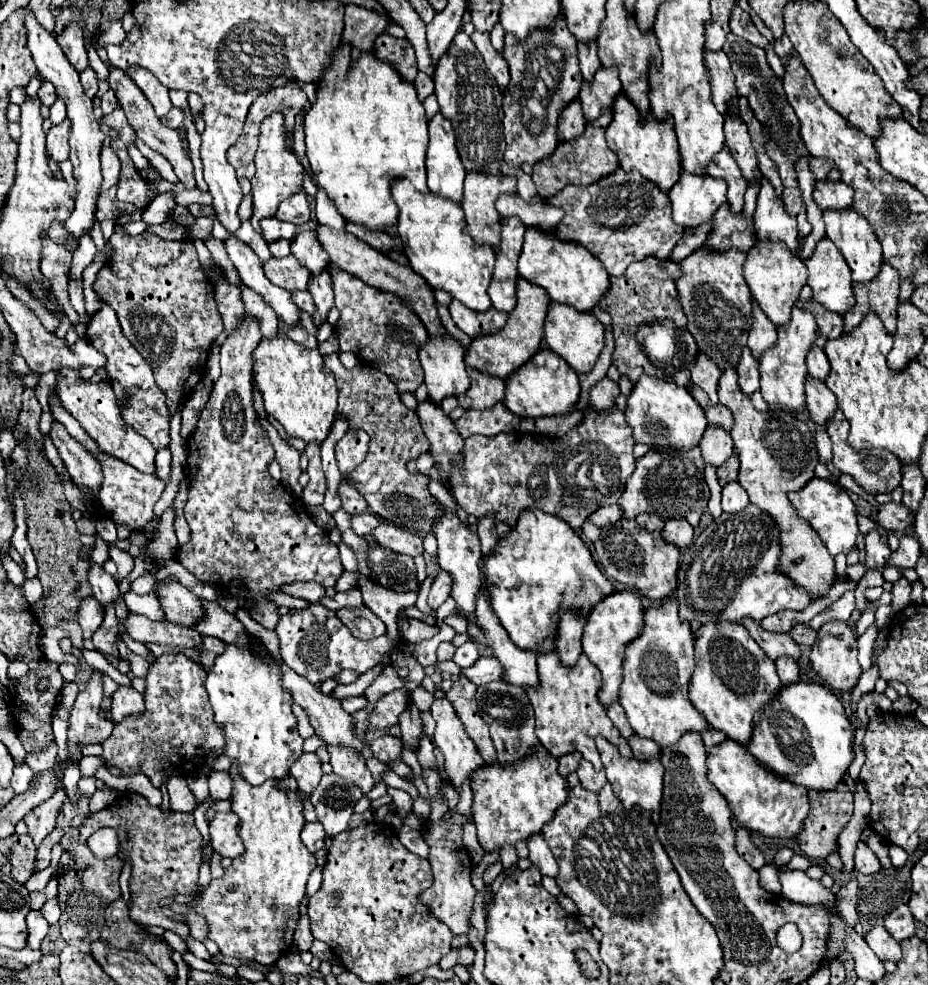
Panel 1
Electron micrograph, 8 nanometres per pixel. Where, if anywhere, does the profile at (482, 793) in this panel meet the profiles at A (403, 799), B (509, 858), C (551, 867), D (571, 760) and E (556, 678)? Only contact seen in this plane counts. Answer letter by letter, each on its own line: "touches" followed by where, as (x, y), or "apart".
A: apart
B: touches (507, 843)
C: touches (532, 834)
D: touches (558, 771)
E: touches (547, 750)

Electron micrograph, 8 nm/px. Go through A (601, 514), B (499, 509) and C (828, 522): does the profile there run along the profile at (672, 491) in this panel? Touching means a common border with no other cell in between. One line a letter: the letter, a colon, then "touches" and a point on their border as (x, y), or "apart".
A: touches (620, 509)
B: touches (625, 480)
C: apart

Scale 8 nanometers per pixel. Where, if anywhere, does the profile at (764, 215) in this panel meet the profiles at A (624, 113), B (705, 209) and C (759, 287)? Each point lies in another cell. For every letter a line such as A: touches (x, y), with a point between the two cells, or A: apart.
A: apart
B: apart
C: touches (780, 242)

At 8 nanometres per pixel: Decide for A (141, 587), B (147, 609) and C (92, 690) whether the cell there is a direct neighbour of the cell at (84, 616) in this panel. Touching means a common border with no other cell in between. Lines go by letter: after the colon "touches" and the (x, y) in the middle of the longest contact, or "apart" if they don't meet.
A: apart
B: apart
C: apart

